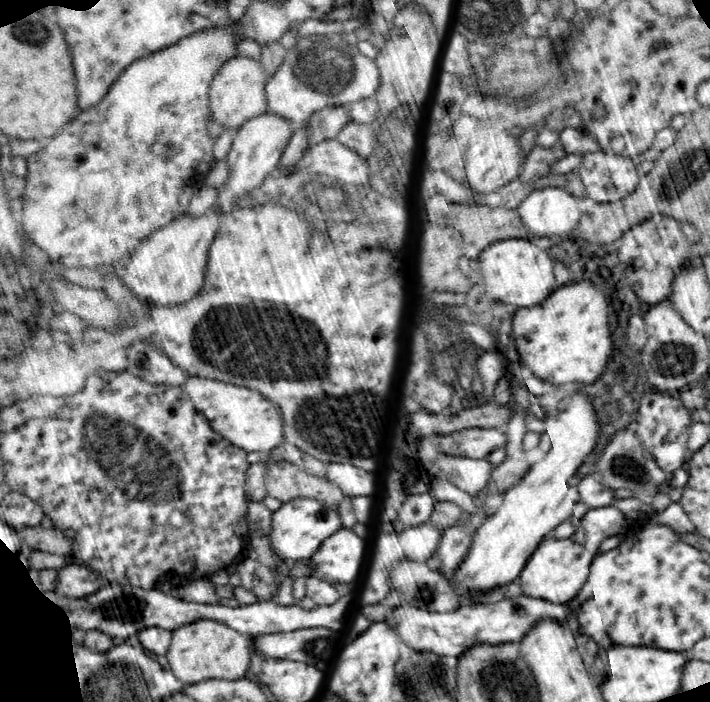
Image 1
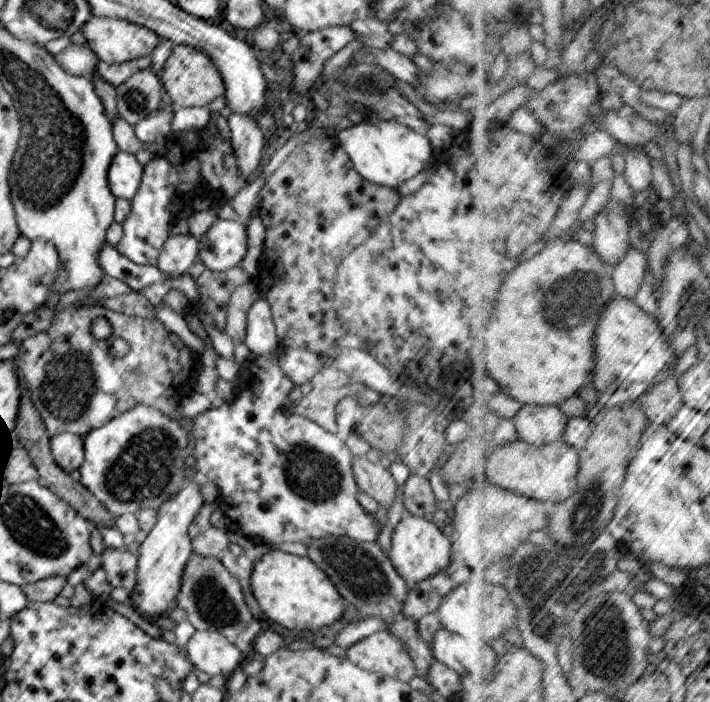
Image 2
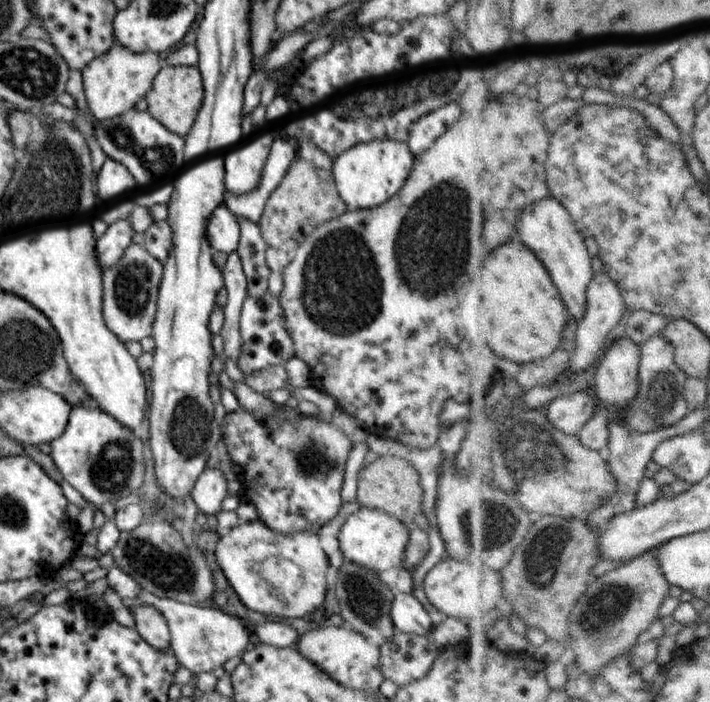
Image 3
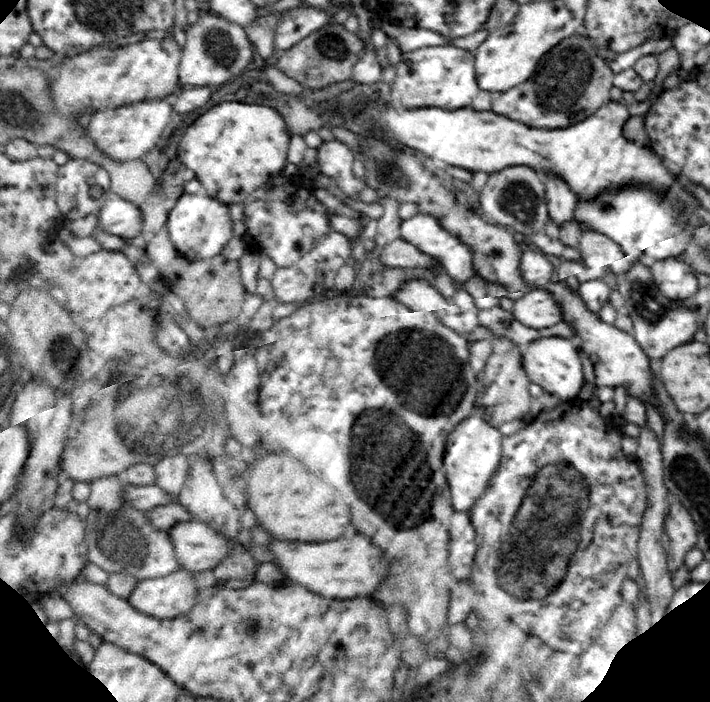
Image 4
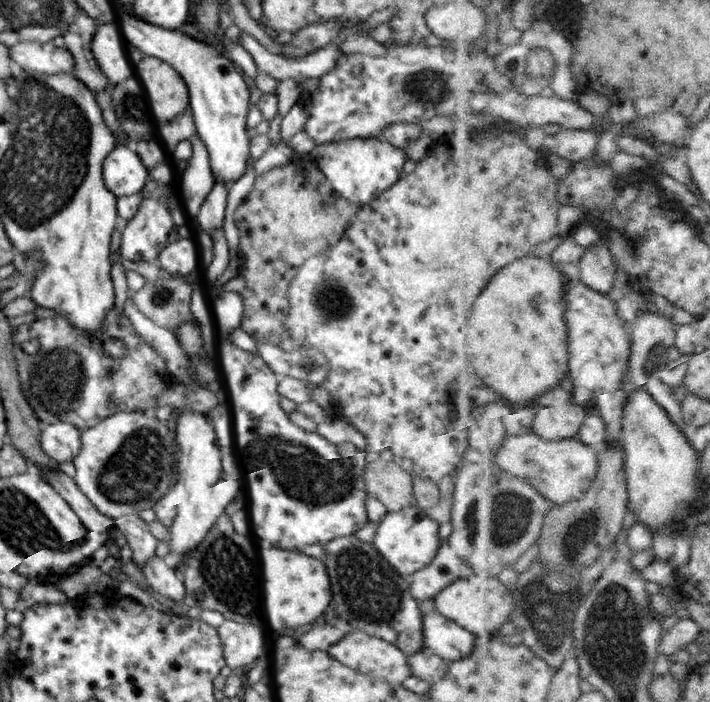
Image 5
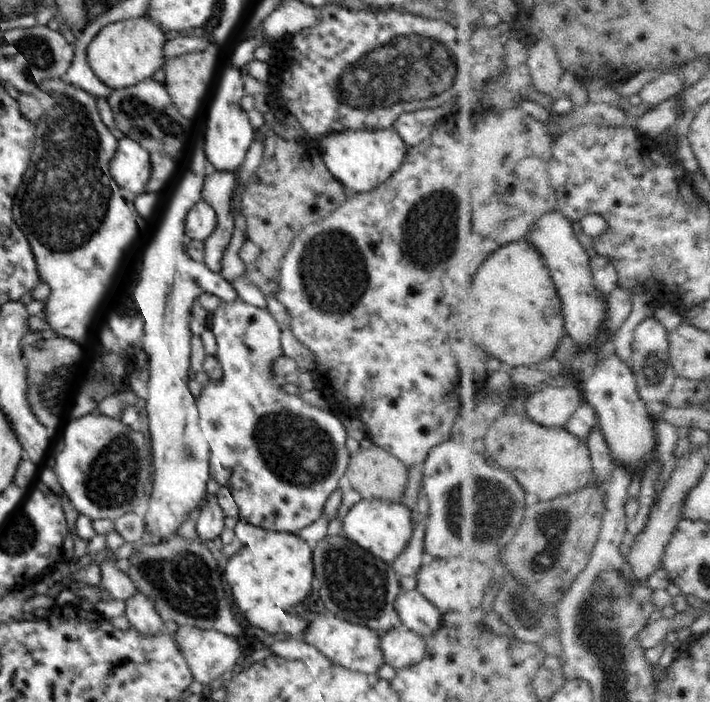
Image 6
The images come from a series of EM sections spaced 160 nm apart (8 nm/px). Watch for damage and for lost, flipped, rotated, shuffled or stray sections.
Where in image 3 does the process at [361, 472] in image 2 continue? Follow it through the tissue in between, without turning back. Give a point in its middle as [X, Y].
[391, 485]

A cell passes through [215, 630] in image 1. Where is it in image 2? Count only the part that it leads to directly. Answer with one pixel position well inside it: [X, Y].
[192, 79]

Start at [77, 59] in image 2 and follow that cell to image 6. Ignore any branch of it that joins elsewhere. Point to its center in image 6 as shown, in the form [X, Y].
[40, 54]

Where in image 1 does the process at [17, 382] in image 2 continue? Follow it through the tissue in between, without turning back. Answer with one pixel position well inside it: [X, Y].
[634, 675]

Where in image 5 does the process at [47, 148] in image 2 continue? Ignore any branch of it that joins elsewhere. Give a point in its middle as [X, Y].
[58, 134]

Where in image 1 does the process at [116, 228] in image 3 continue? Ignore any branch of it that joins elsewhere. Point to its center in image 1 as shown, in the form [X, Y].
[445, 633]

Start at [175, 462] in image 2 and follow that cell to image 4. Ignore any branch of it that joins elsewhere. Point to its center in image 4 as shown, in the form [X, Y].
[444, 76]

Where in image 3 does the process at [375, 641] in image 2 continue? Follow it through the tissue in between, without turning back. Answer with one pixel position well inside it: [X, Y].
[351, 661]

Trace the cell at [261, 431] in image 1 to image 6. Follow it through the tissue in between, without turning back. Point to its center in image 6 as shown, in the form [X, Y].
[361, 159]

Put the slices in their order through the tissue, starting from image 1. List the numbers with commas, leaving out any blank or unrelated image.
1, 4, 3, 6, 5, 2

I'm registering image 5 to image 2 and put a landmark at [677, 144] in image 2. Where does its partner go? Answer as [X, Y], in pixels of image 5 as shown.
[663, 149]

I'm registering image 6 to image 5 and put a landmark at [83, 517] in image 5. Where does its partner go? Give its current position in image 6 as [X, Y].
[73, 519]

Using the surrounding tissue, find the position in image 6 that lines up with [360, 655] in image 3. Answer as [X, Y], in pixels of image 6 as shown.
[348, 643]

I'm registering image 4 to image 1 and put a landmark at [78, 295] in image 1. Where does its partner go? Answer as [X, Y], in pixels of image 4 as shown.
[426, 637]

